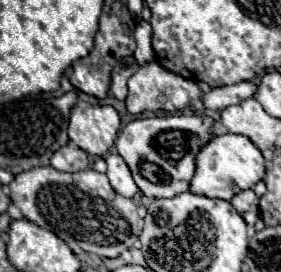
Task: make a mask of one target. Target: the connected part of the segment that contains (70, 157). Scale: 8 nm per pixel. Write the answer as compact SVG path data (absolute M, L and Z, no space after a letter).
M69 143L53 153L51 167L57 171L65 171L65 173L77 173L77 171L83 171L89 167L89 159L83 149Z

